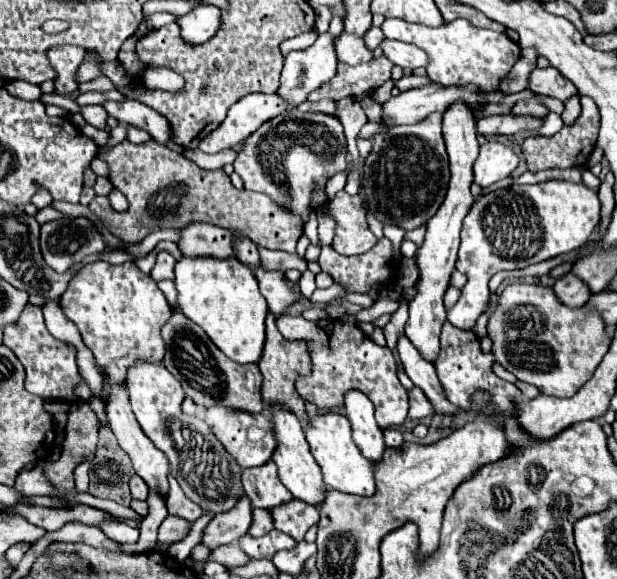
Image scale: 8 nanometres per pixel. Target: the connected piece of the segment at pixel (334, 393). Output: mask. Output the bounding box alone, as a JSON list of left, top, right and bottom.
[277,317,409,429]

